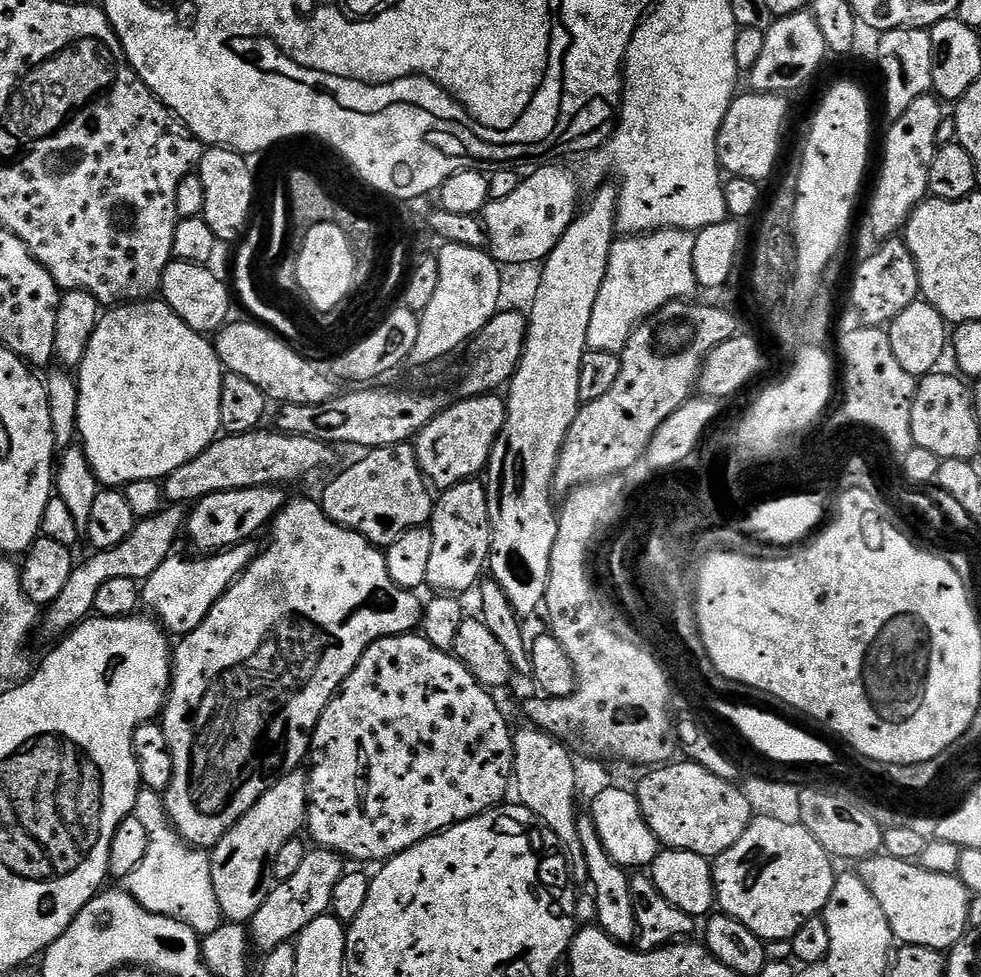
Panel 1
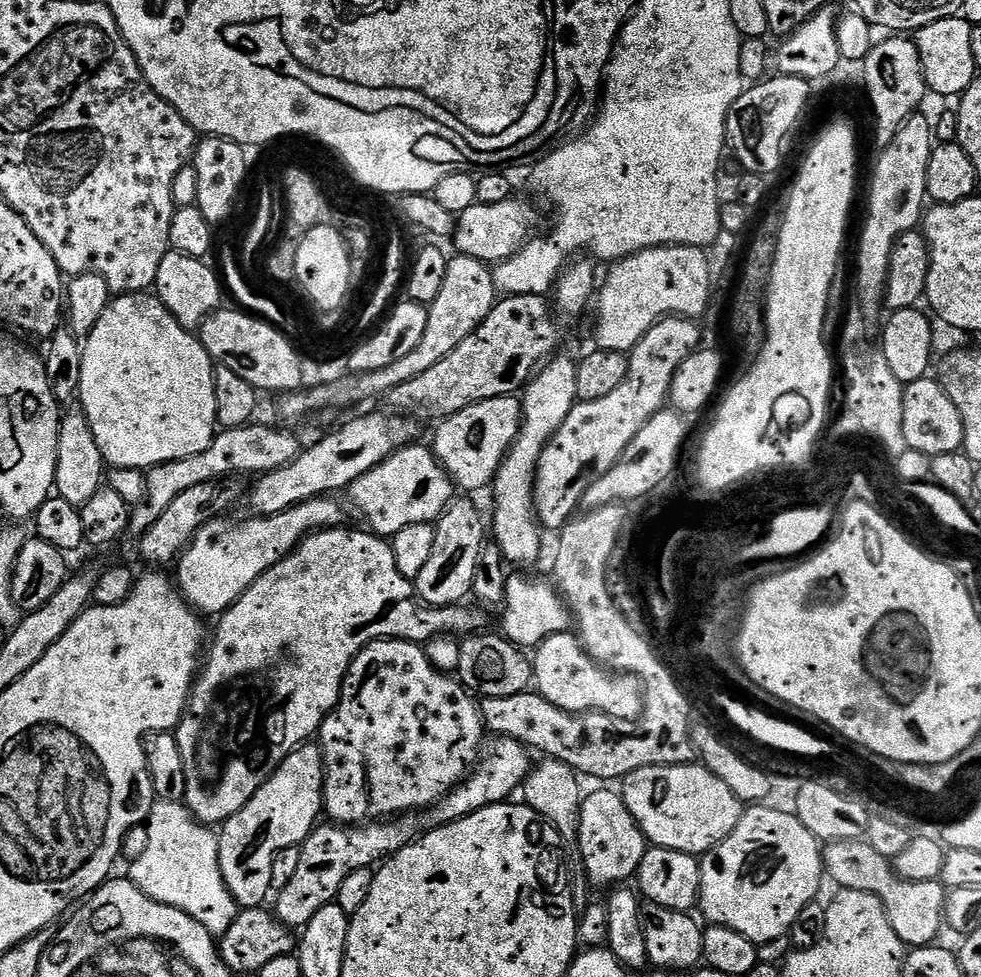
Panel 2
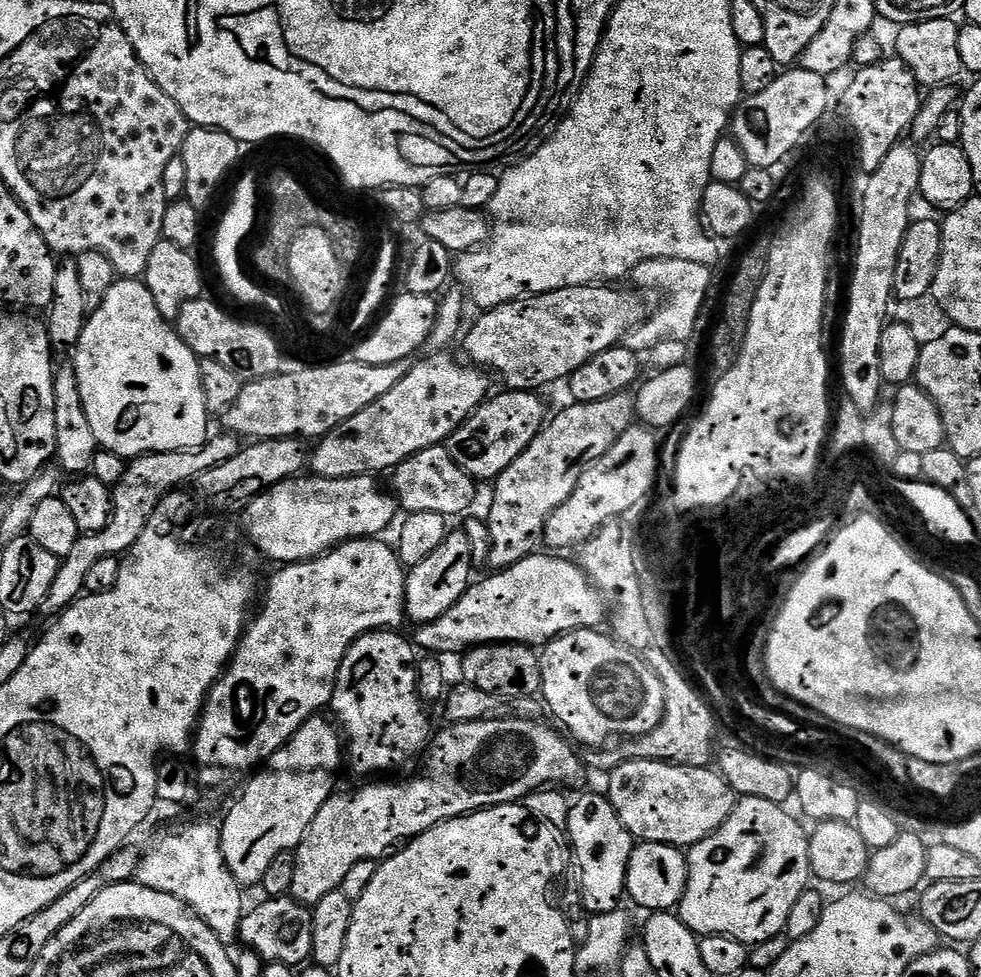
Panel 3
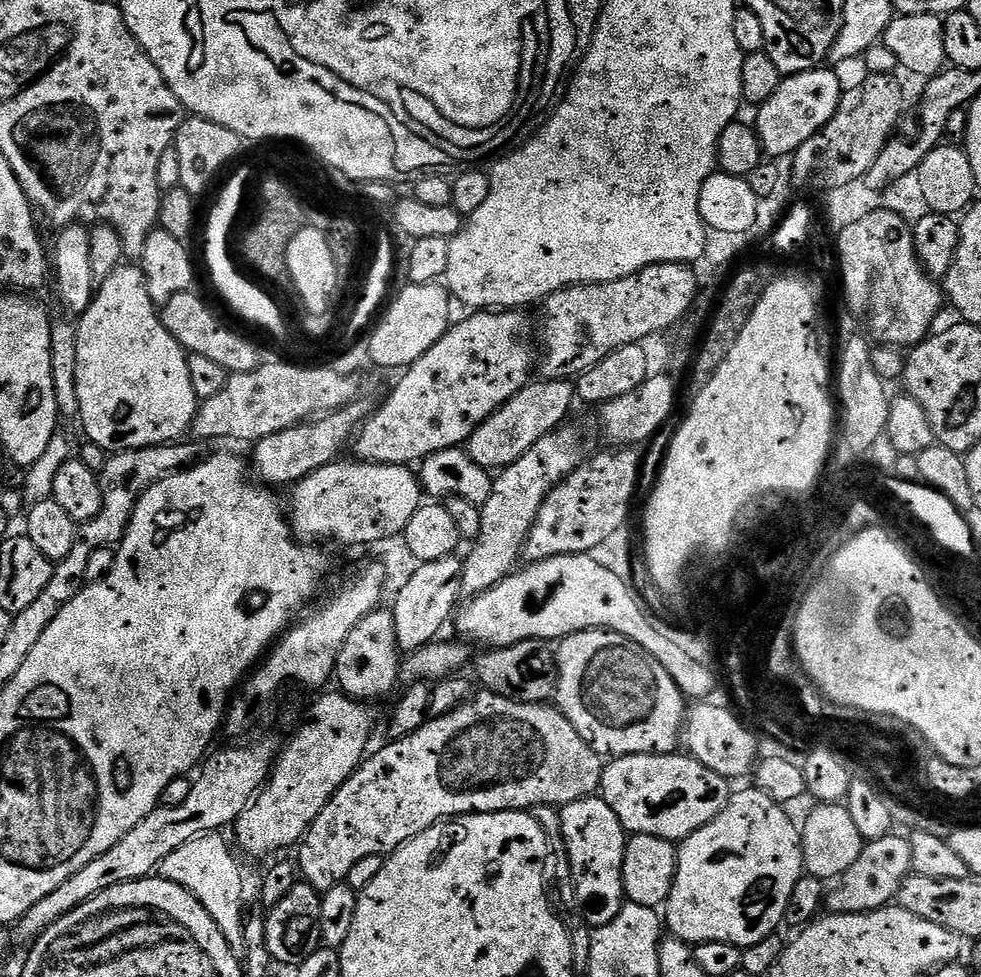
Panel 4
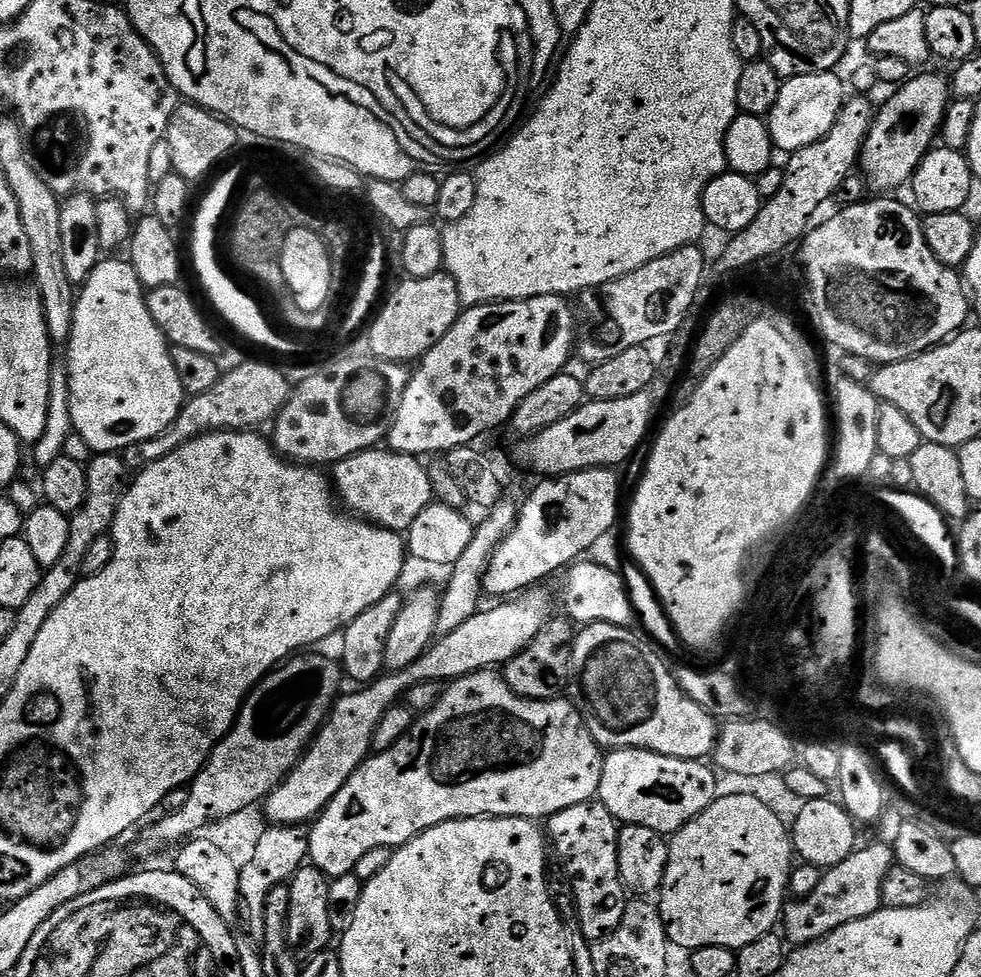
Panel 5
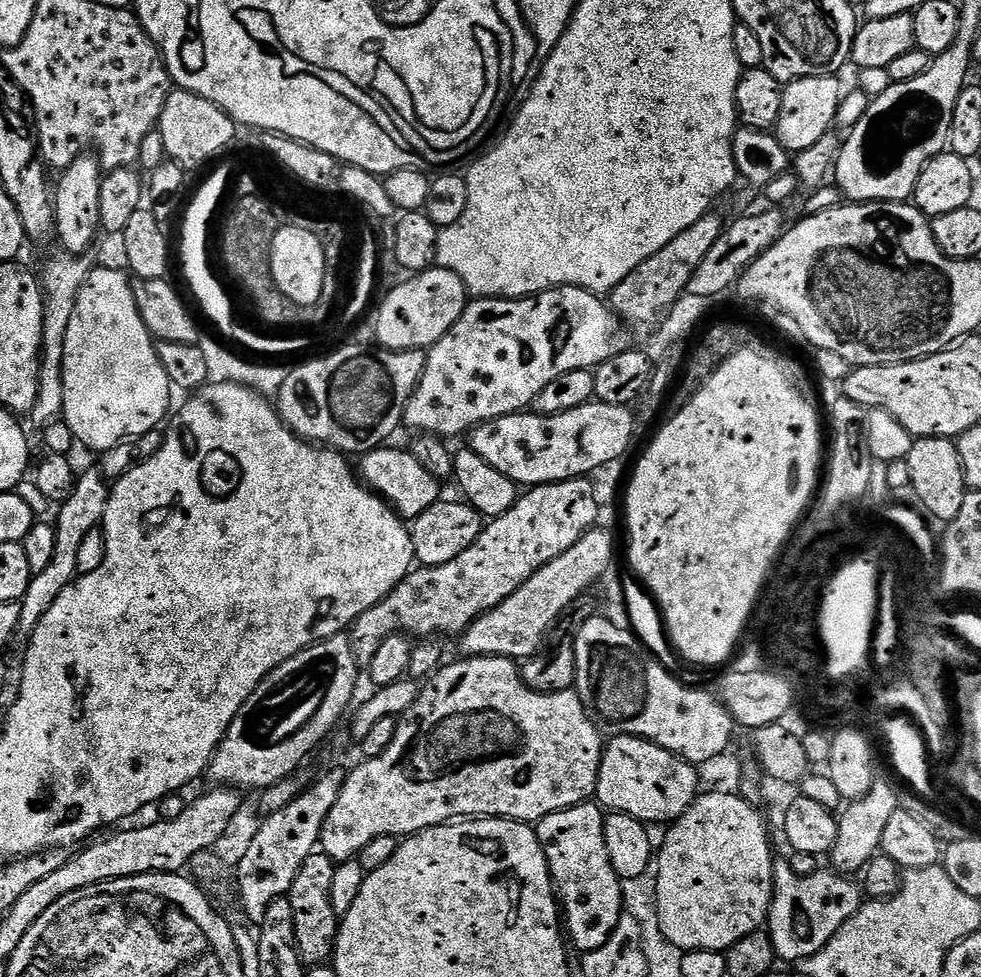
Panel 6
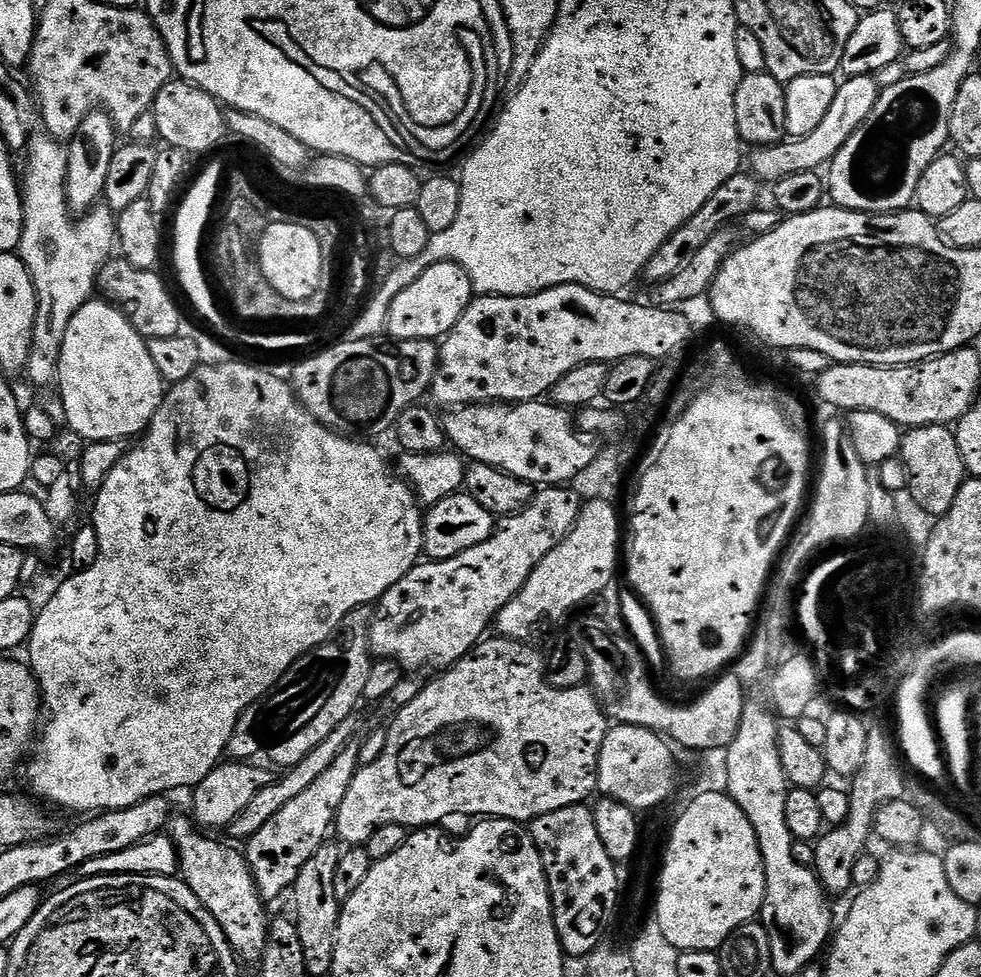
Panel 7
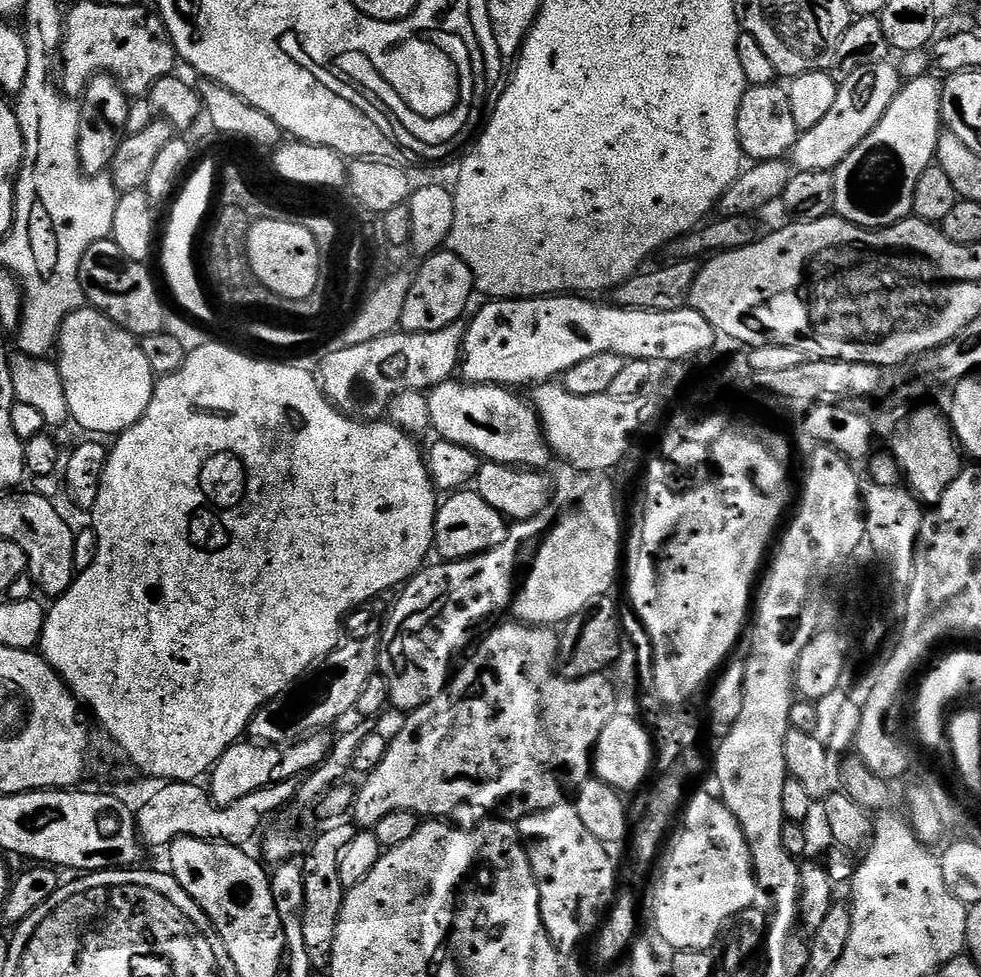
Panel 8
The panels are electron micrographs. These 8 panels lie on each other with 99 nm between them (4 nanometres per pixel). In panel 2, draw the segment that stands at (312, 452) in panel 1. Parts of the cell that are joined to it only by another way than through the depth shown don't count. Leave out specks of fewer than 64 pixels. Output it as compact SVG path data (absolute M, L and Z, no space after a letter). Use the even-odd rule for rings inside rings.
M243 424L237 428L226 428L217 431L210 446L202 450L202 454L194 454L190 458L182 458L174 462L159 464L153 468L147 469L145 475L146 490L142 502L131 509L128 517L127 535L133 538L144 536L162 514L166 514L166 509L178 494L192 489L194 486L202 486L202 482L211 480L223 480L229 476L239 476L248 478L251 472L263 474L273 472L282 466L286 466L302 451L302 444L299 444L294 437L283 427L271 428L268 424Z

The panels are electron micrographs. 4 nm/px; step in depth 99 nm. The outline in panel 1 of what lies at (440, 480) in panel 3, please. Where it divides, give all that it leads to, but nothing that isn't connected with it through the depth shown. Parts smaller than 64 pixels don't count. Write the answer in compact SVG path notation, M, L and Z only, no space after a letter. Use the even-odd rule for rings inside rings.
M411 443L374 448L361 456L364 457L354 461L325 486L322 507L329 520L362 534L371 544L384 550L406 530L431 521L434 492L418 466Z

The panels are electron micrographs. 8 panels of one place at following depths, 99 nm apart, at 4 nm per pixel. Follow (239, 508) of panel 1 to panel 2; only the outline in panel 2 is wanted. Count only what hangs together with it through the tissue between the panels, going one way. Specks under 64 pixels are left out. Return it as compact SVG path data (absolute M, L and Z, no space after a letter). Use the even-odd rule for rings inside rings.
M376 412L373 416L360 416L349 424L333 430L329 436L321 438L317 444L303 449L300 455L289 464L273 472L265 472L259 477L256 485L251 485L247 493L247 503L252 503L251 511L258 516L273 516L282 514L294 506L316 496L343 493L366 470L372 470L390 454L417 439L415 419L404 414L387 414Z

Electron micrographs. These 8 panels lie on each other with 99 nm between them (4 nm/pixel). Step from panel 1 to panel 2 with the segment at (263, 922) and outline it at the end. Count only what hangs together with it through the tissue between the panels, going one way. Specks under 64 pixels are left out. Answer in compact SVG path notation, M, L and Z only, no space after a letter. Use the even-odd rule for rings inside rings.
M500 738L495 742L497 744L492 749L491 747L487 749L486 755L477 763L464 783L453 788L437 804L419 814L405 814L399 818L388 818L383 822L369 822L359 826L313 828L300 848L302 859L298 862L294 878L290 878L286 890L275 893L274 914L286 927L303 930L310 922L310 918L314 918L314 914L322 910L322 906L335 901L338 886L342 886L342 878L346 878L346 874L354 874L354 870L379 865L385 858L401 852L413 840L431 829L441 828L443 824L452 824L463 816L468 816L491 804L505 803L511 797L508 795L515 788L517 791L528 779L528 773L534 767L534 760L528 757L531 756L529 749L517 740Z

